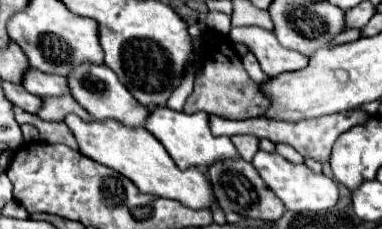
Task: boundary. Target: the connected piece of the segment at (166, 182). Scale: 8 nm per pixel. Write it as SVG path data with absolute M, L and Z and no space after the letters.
M67 115L65 123L73 131L81 155L129 177L139 187L141 193L175 199L191 209L211 207L215 197L213 197L213 189L211 189L211 183L207 181L205 173L197 167L179 169L173 163L173 159L169 157L169 153L165 151L165 147L153 135L149 135L149 131L145 131L145 127L129 127L115 119L83 121L77 115Z

